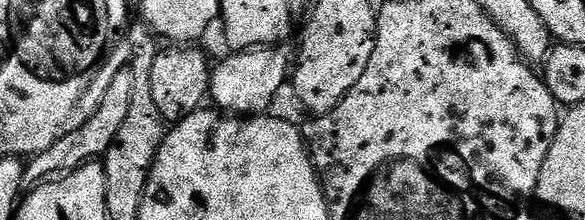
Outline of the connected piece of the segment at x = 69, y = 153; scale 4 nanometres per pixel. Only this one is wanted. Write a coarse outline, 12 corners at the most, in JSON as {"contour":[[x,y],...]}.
{"contour":[[117,73],[81,129],[32,155],[24,188],[102,160],[129,113],[133,76]]}

